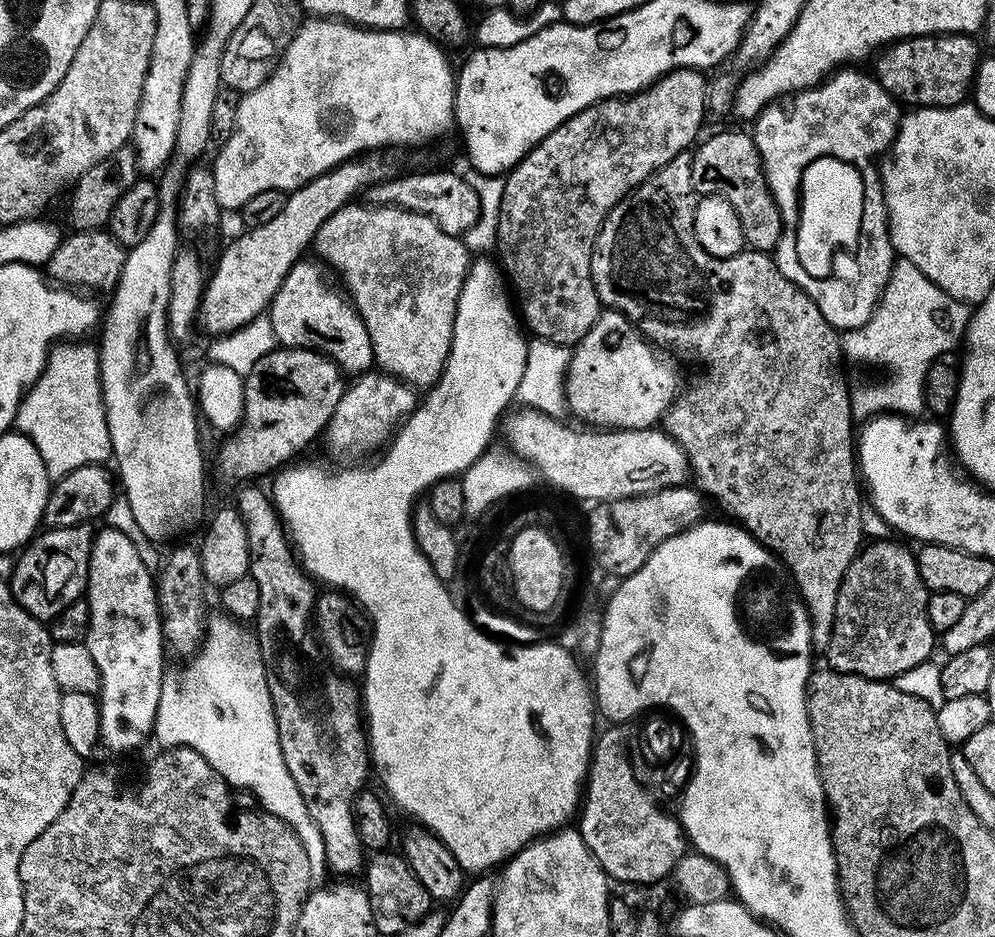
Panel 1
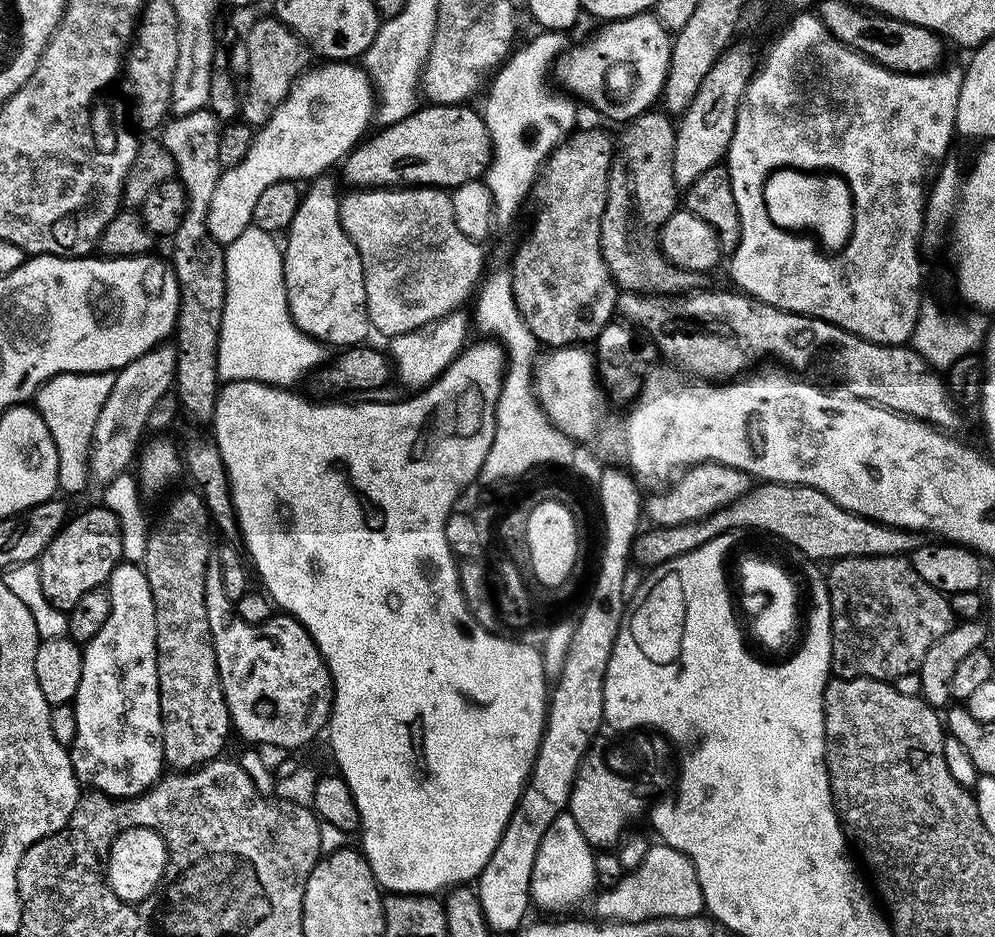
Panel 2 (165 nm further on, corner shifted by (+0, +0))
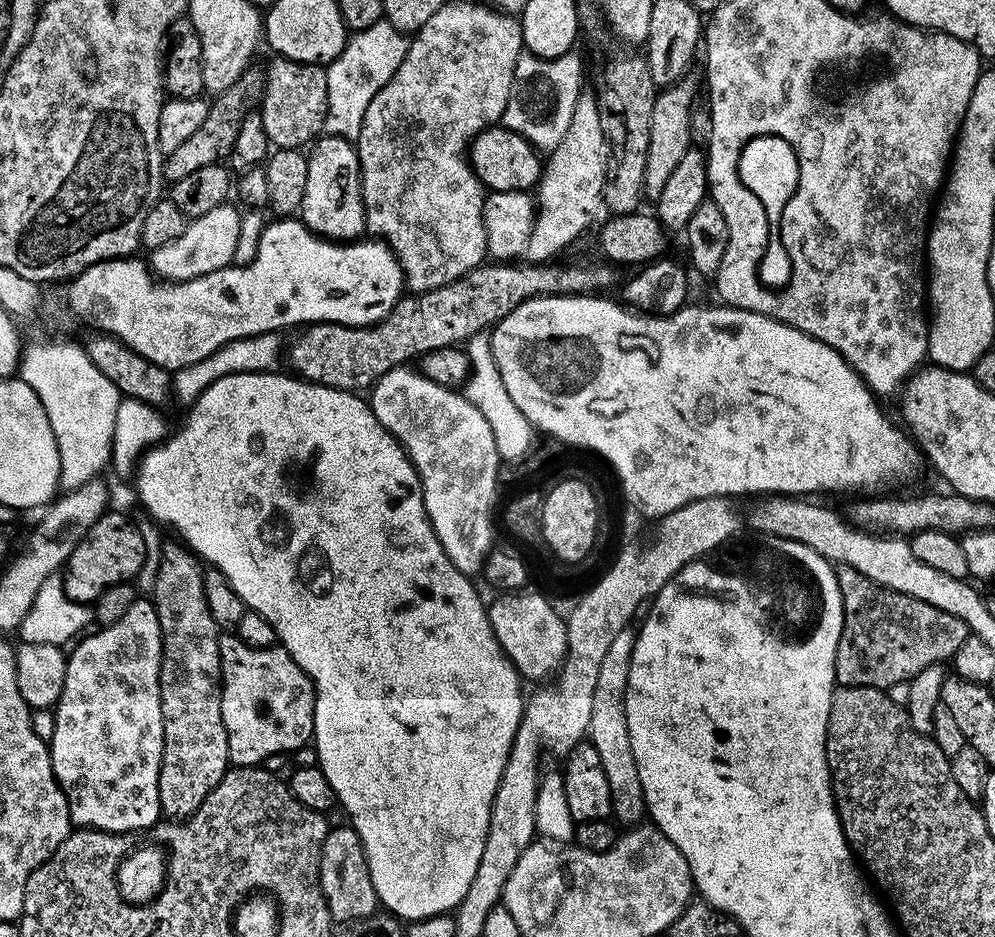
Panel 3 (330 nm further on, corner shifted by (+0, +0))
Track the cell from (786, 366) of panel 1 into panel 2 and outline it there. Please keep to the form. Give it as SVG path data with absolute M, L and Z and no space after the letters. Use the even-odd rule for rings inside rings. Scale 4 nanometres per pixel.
M649 110L623 125L624 133L614 148L612 165L608 171L608 197L600 227L602 258L612 275L617 289L625 292L642 292L646 296L674 296L687 294L697 287L697 273L687 272L674 266L660 250L660 227L678 210L678 187L674 178L674 142L676 124L664 110Z

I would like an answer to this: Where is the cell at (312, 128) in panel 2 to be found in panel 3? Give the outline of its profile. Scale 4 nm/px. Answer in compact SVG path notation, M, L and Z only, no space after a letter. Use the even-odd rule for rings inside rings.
M224 203L210 214L195 217L188 229L180 237L174 238L167 246L151 249L150 268L157 277L170 280L189 280L202 274L210 274L219 268L227 268L233 263L235 246L238 244L241 209L231 208L231 203Z

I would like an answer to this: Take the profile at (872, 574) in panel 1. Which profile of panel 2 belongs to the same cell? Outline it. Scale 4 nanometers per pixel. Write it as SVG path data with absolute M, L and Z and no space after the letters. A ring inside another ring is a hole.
M851 556L831 561L829 568L826 579L832 607L831 675L841 680L865 676L895 682L902 675L919 673L930 646L952 628L951 599L921 578L908 556Z

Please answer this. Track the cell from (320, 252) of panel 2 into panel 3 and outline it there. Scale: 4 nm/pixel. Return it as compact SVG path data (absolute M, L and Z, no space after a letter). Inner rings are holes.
M321 135L307 153L306 191L298 218L316 236L337 242L355 242L365 235L368 223L362 198L360 159L353 141Z

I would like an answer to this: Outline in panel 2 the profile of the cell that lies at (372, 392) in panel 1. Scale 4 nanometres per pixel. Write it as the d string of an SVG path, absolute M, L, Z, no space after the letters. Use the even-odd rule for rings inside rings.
M464 310L447 312L442 318L422 326L418 330L410 330L406 334L398 334L387 341L386 355L394 369L395 379L405 389L423 390L429 384L434 383L439 376L450 366L450 362L456 359L464 351L469 343L468 324L470 328L470 316Z

